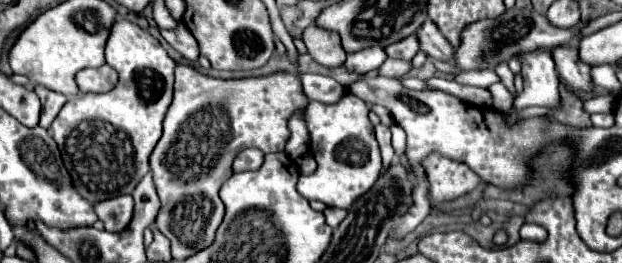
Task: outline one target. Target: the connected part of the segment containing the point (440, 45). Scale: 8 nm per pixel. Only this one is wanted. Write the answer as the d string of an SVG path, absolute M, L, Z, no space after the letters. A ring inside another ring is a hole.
M426 21L426 23L418 29L416 35L418 35L418 39L420 39L420 49L422 49L424 53L428 53L428 57L450 63L450 55L454 55L454 49L452 49L452 45L444 39L444 35L438 31L438 27L434 27L432 21Z

